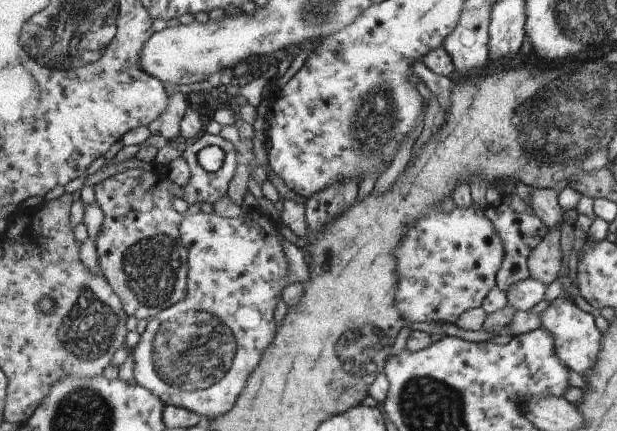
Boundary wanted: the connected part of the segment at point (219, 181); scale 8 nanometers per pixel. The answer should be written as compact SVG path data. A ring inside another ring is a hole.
M203 133L197 141L188 145L182 156L188 161L191 168L189 183L182 187L183 195L181 197L188 205L196 203L201 205L203 202L215 204L221 198L228 196L231 182L239 168L233 142L222 138L220 134ZM206 146L220 146L226 152L224 166L216 172L208 172L200 166L198 152Z

